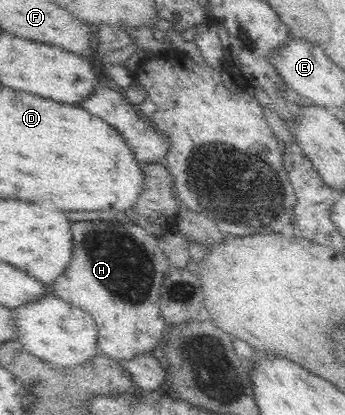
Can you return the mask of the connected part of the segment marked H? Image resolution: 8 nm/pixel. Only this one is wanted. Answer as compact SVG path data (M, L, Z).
M119 220L77 221L71 225L73 251L71 261L49 286L51 294L63 301L86 311L97 326L97 345L100 354L115 360L130 360L140 355L154 354L155 345L163 337L169 326L161 315L159 299L160 289L166 278L170 263L162 249L159 249L158 238L147 233L134 222L122 223Z

